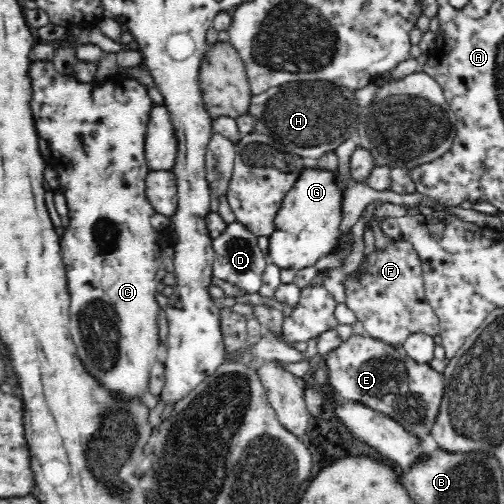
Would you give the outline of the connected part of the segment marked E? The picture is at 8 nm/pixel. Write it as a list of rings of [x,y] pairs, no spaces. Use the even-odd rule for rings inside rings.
[[[368,334],[350,335],[324,362],[329,384],[344,399],[360,401],[368,408],[392,417],[416,438],[423,439],[430,434],[445,387],[444,375],[432,369],[430,364],[418,364],[402,345],[386,344]]]

